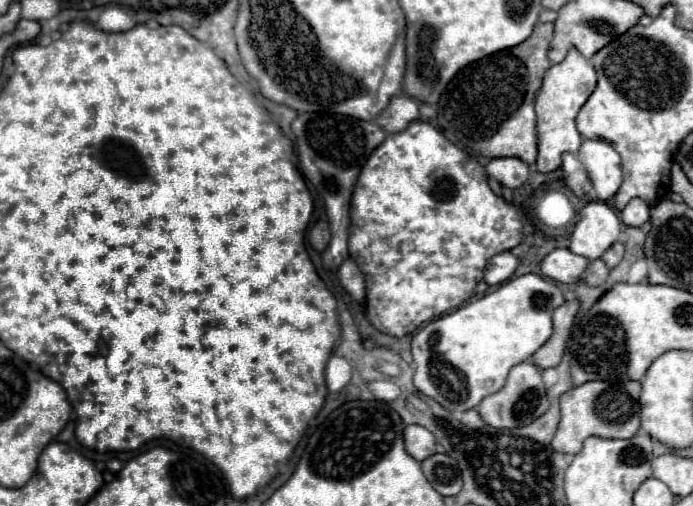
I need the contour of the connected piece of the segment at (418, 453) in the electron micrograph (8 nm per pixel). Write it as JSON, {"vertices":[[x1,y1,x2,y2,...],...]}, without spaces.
{"vertices":[[406,425,404,429,404,445,410,457,416,461,424,461,436,453,434,435,422,425]]}

